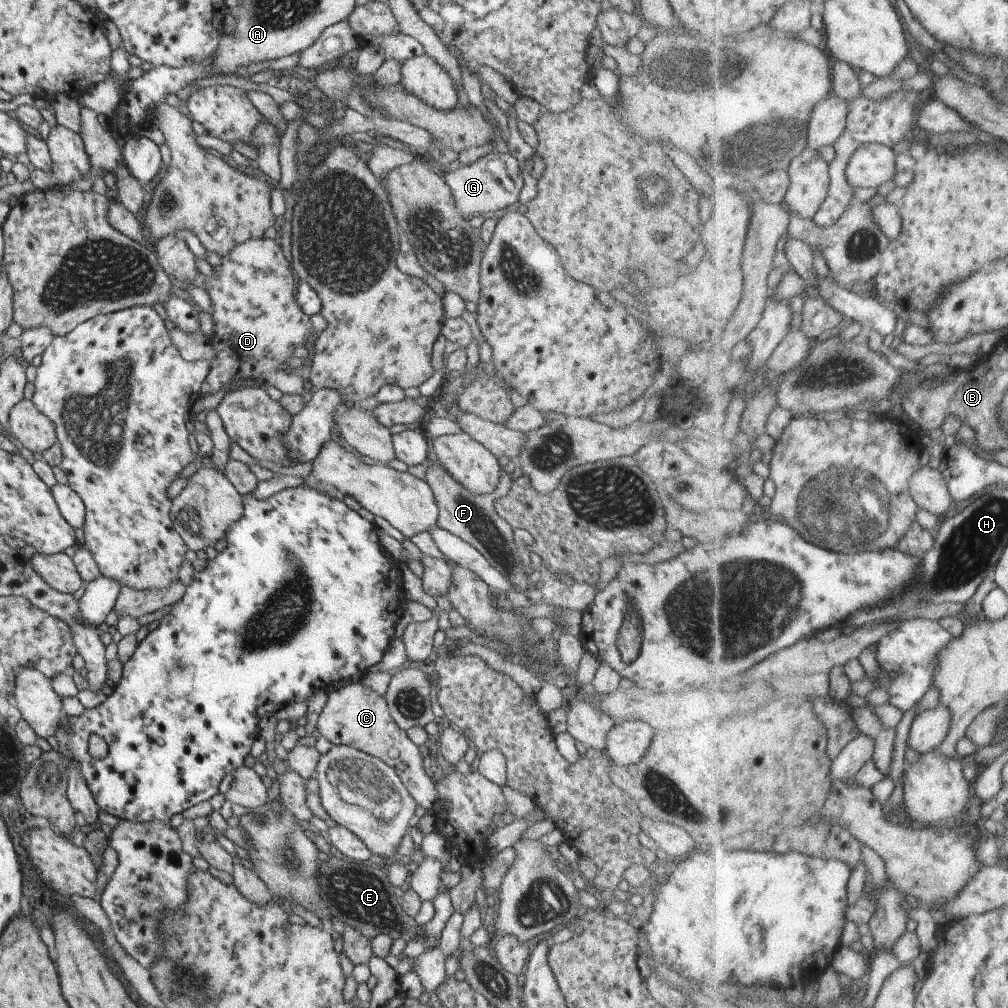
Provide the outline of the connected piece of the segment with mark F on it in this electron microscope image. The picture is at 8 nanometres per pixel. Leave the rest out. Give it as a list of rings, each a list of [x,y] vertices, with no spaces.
[[[439,465],[433,467],[427,467],[425,472],[425,482],[431,489],[434,501],[438,510],[438,519],[435,526],[445,529],[447,532],[458,536],[463,542],[470,544],[481,556],[487,560],[487,562],[496,568],[499,574],[502,574],[512,584],[512,588],[520,592],[520,590],[528,589],[530,586],[529,577],[530,567],[523,567],[520,563],[520,557],[517,555],[518,549],[511,538],[512,528],[503,520],[497,516],[497,513],[493,510],[493,501],[506,491],[507,479],[503,471],[500,473],[498,485],[494,491],[491,491],[486,495],[476,495],[471,491],[468,491],[465,487],[461,486],[458,482],[455,482],[449,474],[447,474]]]

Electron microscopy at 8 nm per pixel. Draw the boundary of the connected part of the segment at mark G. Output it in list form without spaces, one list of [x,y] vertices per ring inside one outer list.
[[[495,144],[481,158],[465,166],[453,165],[440,168],[446,185],[452,194],[455,210],[464,218],[477,214],[488,215],[495,211],[514,208],[518,205],[520,190],[522,189],[522,174],[516,158],[509,152],[498,152]]]

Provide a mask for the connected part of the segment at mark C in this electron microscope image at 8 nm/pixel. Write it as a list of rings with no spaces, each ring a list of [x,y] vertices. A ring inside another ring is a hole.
[[[358,681],[345,682],[336,690],[328,692],[328,699],[315,722],[315,728],[325,740],[332,745],[353,747],[383,761],[398,774],[405,790],[421,808],[435,808],[436,788],[433,780],[423,771],[428,760],[427,752],[413,744],[405,731],[395,724],[384,698],[375,691]]]

